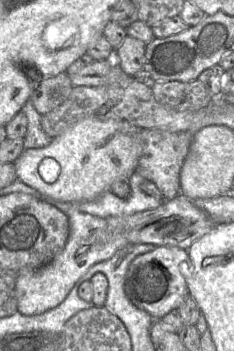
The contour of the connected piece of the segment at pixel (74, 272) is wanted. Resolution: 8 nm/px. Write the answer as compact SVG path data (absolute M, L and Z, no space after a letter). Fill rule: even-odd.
M179 194L156 209L128 216L97 217L79 210L67 213L70 234L64 249L39 269L21 269L16 278L18 312L32 316L42 314L61 304L78 279L93 265L110 259L128 244L173 246L187 250L216 224L192 200Z

